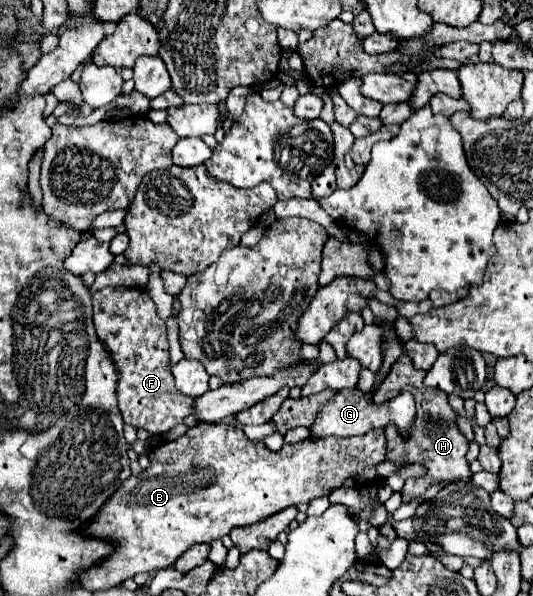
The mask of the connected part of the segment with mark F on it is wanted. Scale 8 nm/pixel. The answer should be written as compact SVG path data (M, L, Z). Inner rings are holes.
M104 288L94 294L94 326L98 336L110 348L116 370L120 372L118 382L118 408L126 424L134 428L144 428L150 434L166 434L176 424L180 424L186 416L192 414L194 400L176 392L174 376L170 372L170 354L166 340L166 324L158 318L156 306L146 290L140 288Z

